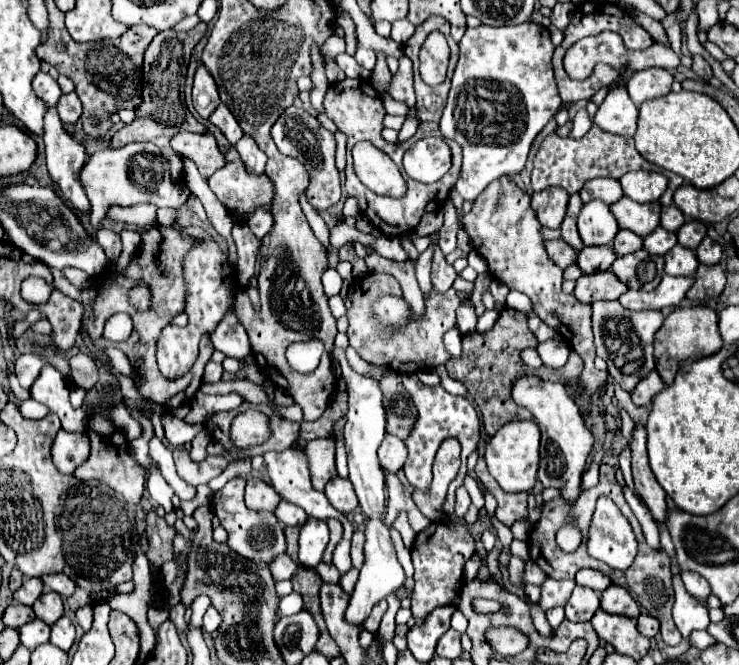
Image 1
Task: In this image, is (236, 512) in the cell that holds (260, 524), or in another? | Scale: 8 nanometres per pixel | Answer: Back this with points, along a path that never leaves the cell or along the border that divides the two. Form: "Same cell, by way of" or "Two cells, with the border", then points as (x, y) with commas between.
Same cell, by way of (248, 520)

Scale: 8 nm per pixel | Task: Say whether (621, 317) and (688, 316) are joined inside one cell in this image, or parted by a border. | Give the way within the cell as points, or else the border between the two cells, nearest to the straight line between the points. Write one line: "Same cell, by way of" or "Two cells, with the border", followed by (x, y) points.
Two cells, with the border (655, 370), (653, 340), (654, 335), (658, 332), (658, 329), (660, 329), (665, 319)

